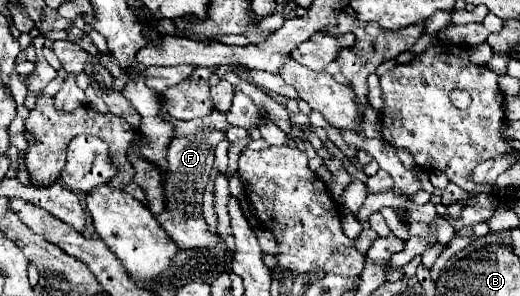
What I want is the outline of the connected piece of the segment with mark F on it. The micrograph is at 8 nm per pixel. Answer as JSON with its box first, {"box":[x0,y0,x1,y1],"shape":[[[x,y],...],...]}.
{"box":[156,131,224,249],"shape":[[[210,131],[208,135],[180,135],[174,137],[170,147],[168,147],[168,169],[166,169],[166,181],[164,181],[164,197],[166,197],[166,207],[160,215],[156,215],[158,223],[162,229],[170,235],[170,239],[182,249],[210,249],[222,243],[224,239],[210,231],[208,223],[204,221],[202,213],[202,197],[206,191],[206,185],[210,183],[210,173],[214,165],[214,147],[222,139],[220,131]]]}

